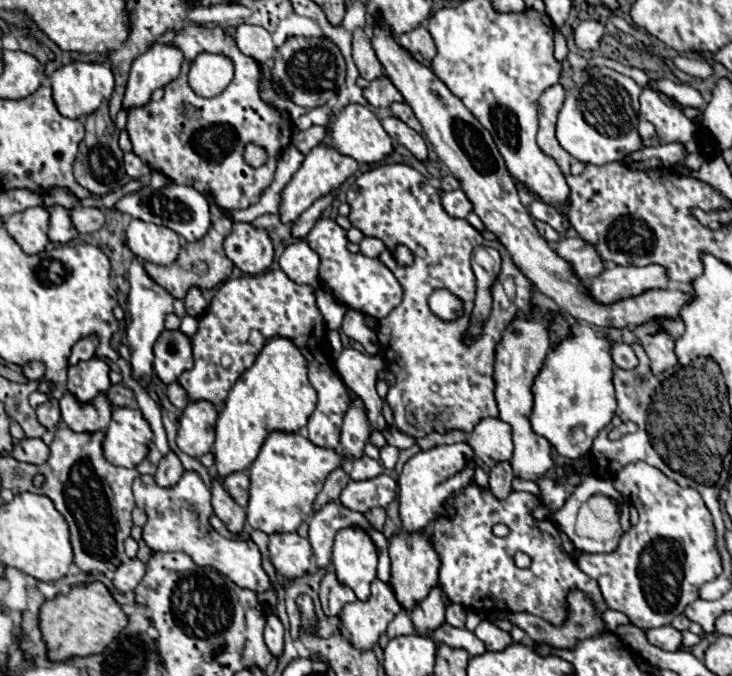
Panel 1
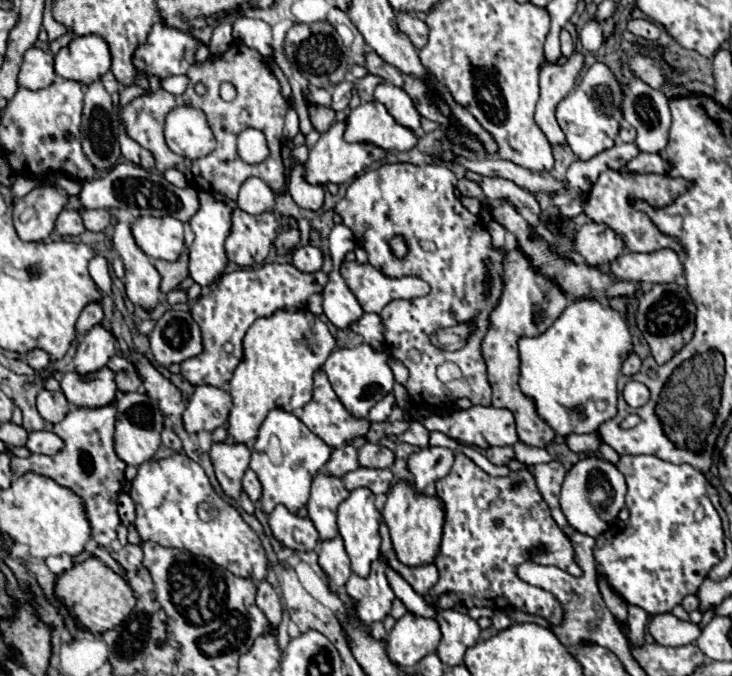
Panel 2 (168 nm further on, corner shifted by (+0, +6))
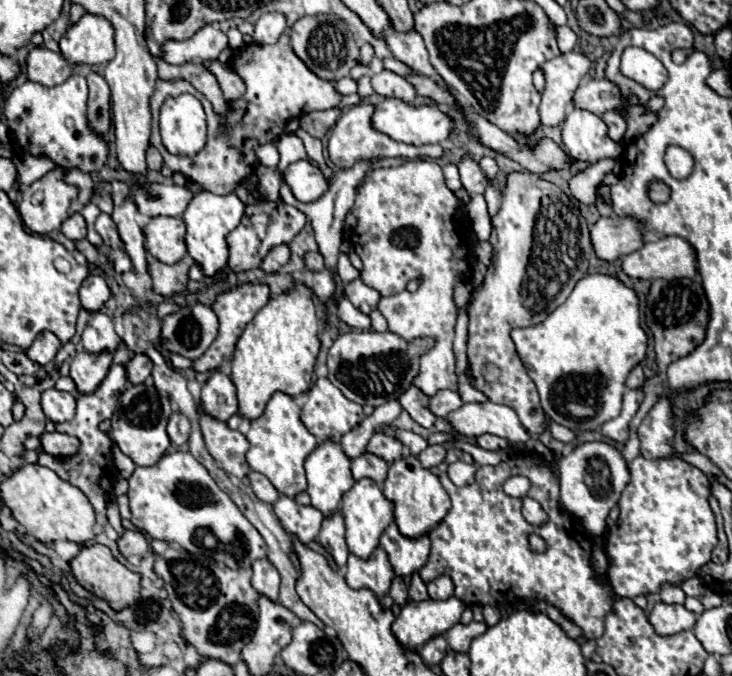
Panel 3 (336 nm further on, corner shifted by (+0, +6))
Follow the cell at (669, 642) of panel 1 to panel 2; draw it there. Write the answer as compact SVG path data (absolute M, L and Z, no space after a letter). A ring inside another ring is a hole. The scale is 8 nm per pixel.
M672 612L656 614L650 620L648 630L654 636L654 640L658 644L662 644L662 646L684 646L684 644L692 644L700 636L700 626L698 624L692 624L690 620L688 622L678 620Z

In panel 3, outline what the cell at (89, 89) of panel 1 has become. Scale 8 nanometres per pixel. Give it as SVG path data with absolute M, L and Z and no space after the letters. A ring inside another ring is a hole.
M84 14L60 40L60 52L68 64L108 64L114 58L112 24L100 16Z

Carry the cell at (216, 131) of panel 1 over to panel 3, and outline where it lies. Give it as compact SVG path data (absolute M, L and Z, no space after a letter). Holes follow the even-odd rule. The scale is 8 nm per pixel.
M284 34L274 46L260 46L260 44L246 44L236 50L230 58L230 68L242 78L246 84L246 92L238 98L228 102L226 114L216 114L212 110L212 104L206 100L204 94L200 94L190 82L186 80L156 80L156 92L152 94L152 140L150 144L160 150L164 156L164 166L162 174L172 176L176 172L184 174L190 182L200 184L204 190L214 192L214 194L232 194L242 180L246 180L252 170L258 166L258 156L256 156L256 146L264 146L268 142L274 142L282 132L284 126L290 118L300 116L300 112L312 112L312 110L328 110L336 108L340 102L340 94L336 92L332 82L320 80L316 74L312 74L306 64L292 52L290 48L290 38ZM184 92L190 92L196 96L208 116L208 126L210 126L210 138L208 144L202 152L198 152L192 158L180 158L170 154L164 144L160 142L160 132L158 132L158 112L160 106L164 104L164 98L170 96L180 96Z

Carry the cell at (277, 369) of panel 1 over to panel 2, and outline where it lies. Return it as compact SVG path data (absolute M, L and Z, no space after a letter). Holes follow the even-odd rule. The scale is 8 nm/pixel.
M276 310L272 316L258 318L244 336L244 360L230 380L232 410L228 432L232 442L248 444L256 438L260 424L272 408L296 410L312 400L312 376L324 364L328 354L336 350L336 342L328 326L310 310Z

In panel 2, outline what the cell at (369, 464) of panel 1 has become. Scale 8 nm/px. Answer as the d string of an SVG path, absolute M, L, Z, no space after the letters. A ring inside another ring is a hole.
M366 442L364 446L360 446L358 454L360 454L358 456L360 466L366 466L366 468L390 468L394 464L394 452L380 444Z

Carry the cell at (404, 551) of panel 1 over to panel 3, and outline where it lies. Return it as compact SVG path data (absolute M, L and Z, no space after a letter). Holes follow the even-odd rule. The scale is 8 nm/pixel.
M416 456L392 462L388 478L384 482L384 496L394 504L394 520L404 536L428 536L432 528L438 528L440 520L444 520L450 508L450 498L444 492L438 476L422 468Z

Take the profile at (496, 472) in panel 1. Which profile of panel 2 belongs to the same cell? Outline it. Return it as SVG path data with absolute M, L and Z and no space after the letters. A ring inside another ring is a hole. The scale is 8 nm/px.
M494 446L494 448L488 448L488 450L484 452L484 456L486 456L490 462L494 462L494 464L506 464L508 460L514 458L514 450L512 450L510 446L506 446L506 448Z

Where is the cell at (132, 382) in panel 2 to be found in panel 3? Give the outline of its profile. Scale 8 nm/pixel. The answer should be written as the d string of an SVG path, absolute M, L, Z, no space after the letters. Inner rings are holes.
M138 354L134 356L128 364L126 364L126 376L132 384L144 384L146 378L150 376L152 372L152 360L144 354Z

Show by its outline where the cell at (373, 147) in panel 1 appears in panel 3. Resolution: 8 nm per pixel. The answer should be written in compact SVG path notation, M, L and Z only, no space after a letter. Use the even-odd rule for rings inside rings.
M384 98L382 102L378 102L374 106L372 128L390 136L396 142L422 146L422 144L438 144L438 142L446 140L452 130L452 122L438 106L434 106L434 108L432 106L408 106L398 98Z

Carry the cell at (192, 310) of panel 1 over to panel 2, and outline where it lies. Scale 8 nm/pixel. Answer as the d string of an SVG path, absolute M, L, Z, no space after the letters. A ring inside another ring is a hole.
M198 190L198 202L200 202L200 208L188 222L194 234L192 244L188 244L188 256L190 256L190 276L194 278L194 282L198 282L204 288L210 282L214 282L228 264L224 242L230 234L232 212L238 208L238 204L234 200L216 200L212 192L204 192L204 190Z

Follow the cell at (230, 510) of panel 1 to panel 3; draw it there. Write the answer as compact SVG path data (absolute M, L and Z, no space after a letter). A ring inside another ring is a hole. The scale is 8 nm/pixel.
M200 414L200 428L212 458L226 474L242 480L250 472L250 466L244 458L250 448L248 440L238 430L230 430L224 422L218 422L206 414Z

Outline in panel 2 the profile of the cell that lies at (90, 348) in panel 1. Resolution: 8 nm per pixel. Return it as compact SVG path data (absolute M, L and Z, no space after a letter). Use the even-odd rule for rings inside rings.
M90 302L90 304L82 310L82 314L80 314L80 318L78 318L78 324L76 324L78 336L82 336L84 332L88 332L92 326L100 324L102 318L104 318L102 304L100 304L100 302Z

